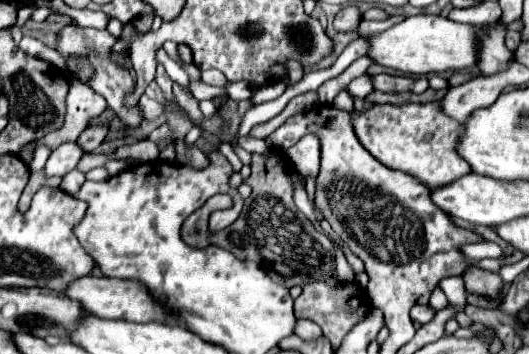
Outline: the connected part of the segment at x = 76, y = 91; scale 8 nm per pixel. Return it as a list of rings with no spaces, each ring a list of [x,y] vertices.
[[[72,77],[69,79],[69,84],[63,126],[39,140],[45,142],[45,146],[49,148],[57,148],[63,142],[77,140],[77,136],[87,128],[89,122],[107,108],[106,100],[97,92],[93,92],[89,86]]]

